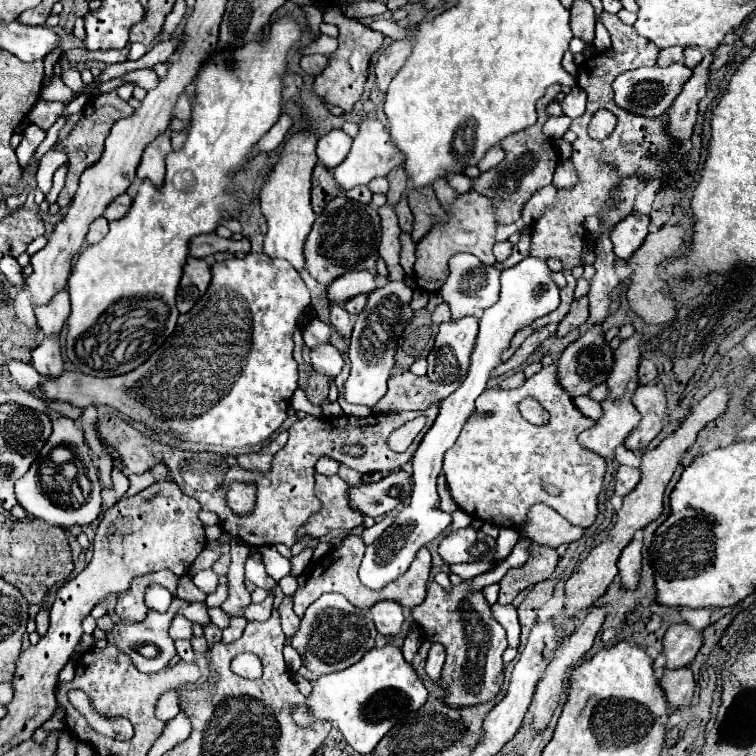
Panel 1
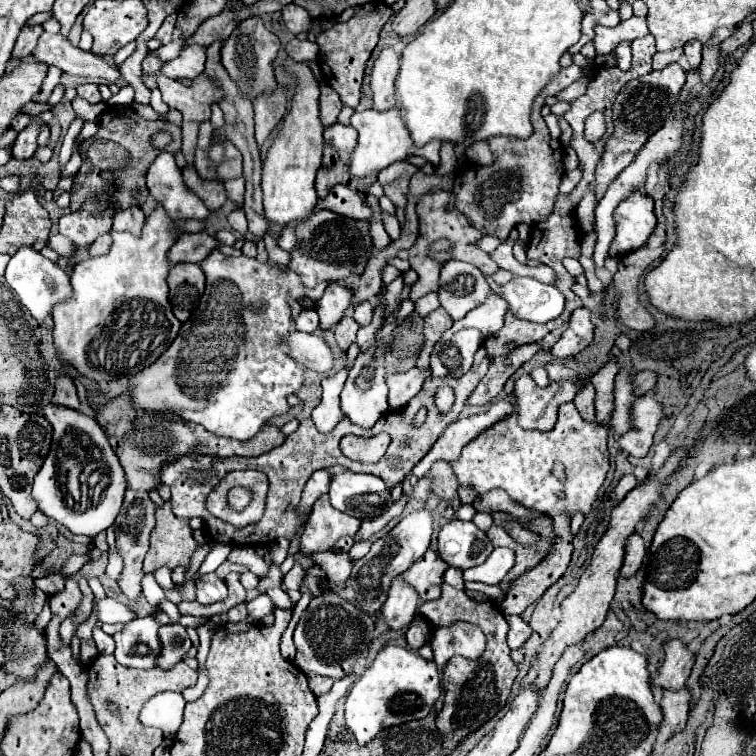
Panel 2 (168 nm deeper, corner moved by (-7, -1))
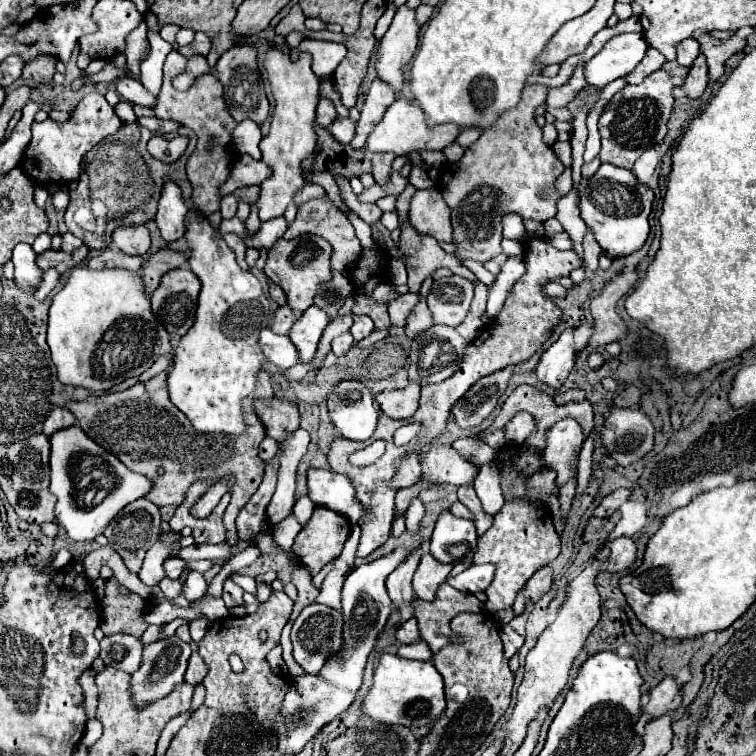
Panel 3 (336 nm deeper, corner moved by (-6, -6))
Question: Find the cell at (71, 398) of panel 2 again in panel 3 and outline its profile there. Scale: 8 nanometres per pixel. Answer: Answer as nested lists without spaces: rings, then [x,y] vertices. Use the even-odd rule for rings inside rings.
[[[58,406],[58,408],[54,408],[54,410],[50,412],[50,416],[44,420],[44,434],[50,436],[52,432],[62,430],[62,428],[68,428],[68,426],[72,426],[72,424],[76,424],[74,414],[70,414],[70,410]]]

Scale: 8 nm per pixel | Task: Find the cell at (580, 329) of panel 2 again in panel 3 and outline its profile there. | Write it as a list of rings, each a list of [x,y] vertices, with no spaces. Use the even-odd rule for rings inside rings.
[[[576,328],[564,330],[560,338],[540,356],[540,362],[536,366],[540,382],[546,382],[552,388],[560,388],[570,374],[572,366],[576,364],[576,344],[572,338],[574,330]]]

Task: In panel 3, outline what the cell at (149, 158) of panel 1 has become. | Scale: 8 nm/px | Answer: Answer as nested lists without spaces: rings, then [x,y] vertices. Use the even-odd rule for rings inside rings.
[[[164,176],[160,200],[158,200],[158,212],[156,212],[154,220],[166,242],[172,242],[172,240],[178,240],[184,236],[188,212],[190,212],[190,208],[186,206],[186,200],[182,198],[182,190],[170,178]]]

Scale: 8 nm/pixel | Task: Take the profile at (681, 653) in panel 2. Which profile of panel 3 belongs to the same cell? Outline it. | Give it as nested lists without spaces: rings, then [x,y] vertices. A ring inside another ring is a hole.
[[[666,676],[658,686],[650,690],[650,702],[642,708],[646,718],[658,718],[670,710],[680,708],[682,704],[682,688],[674,676]]]

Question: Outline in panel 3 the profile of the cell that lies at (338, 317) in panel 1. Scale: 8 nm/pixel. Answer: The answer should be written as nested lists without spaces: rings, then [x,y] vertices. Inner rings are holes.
[[[344,332],[332,340],[332,352],[336,356],[344,356],[352,346],[354,346],[354,336],[350,332]]]

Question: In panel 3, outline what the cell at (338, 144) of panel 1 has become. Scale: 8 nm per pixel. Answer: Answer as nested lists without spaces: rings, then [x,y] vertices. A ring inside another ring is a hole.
[[[336,118],[330,126],[328,126],[328,130],[330,130],[330,134],[340,142],[340,144],[348,144],[352,138],[354,138],[354,122],[350,120],[350,118]]]

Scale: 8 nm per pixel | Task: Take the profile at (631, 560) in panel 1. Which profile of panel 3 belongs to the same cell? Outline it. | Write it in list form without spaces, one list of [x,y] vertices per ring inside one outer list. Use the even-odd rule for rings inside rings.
[[[616,538],[608,542],[610,558],[608,558],[608,572],[622,572],[636,562],[636,544],[632,538]]]

